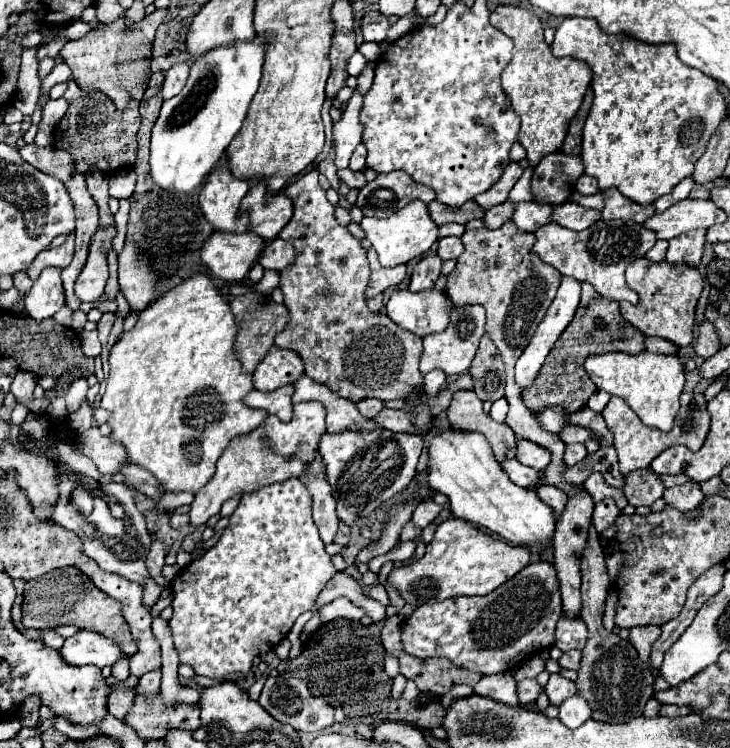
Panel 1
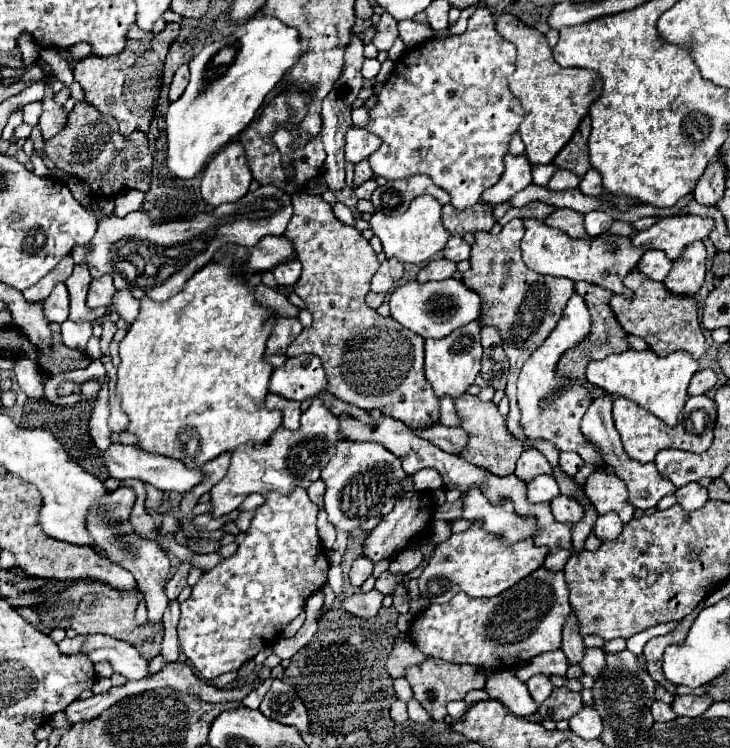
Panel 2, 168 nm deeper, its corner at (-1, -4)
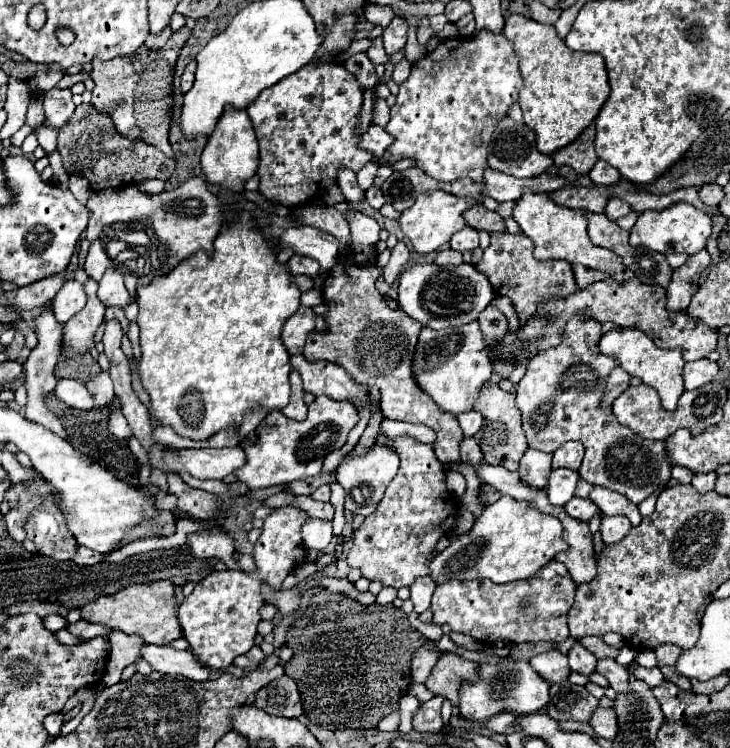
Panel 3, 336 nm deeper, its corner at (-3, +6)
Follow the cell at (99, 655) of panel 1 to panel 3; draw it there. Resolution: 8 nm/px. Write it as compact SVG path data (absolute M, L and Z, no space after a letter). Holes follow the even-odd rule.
M145 643L139 655L153 667L153 671L159 671L163 675L183 675L193 681L205 681L211 675L207 667L195 661L191 651L177 651L173 647L159 647Z

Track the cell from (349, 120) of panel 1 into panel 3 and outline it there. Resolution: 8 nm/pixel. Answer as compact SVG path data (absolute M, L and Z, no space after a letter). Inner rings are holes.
M371 123L369 129L361 135L359 139L359 147L365 151L371 151L375 157L383 157L385 149L393 143L393 137L379 125Z

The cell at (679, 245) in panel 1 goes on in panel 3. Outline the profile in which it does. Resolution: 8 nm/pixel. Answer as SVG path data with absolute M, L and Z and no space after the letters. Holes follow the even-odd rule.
M701 249L695 255L689 255L689 259L673 271L673 277L667 285L667 309L687 309L691 297L699 289L699 279L703 271L709 267L709 253L707 249Z

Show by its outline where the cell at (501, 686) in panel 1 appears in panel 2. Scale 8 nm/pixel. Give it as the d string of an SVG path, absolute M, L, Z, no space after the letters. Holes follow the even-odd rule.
M499 671L489 677L485 691L489 693L489 699L501 701L517 717L533 715L539 709L537 703L531 699L527 685L509 671Z

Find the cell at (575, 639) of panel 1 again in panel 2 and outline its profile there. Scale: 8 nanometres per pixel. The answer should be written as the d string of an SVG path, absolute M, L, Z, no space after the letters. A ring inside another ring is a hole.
M585 649L585 659L581 661L581 669L585 675L591 675L593 679L599 677L599 673L605 669L605 655L601 649Z

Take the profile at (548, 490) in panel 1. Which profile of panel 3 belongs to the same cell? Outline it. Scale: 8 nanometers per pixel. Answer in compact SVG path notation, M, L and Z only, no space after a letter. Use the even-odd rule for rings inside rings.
M573 497L573 499L565 505L565 511L567 511L573 519L579 519L579 521L589 521L595 513L599 513L597 505L595 505L591 499L581 499L581 497Z

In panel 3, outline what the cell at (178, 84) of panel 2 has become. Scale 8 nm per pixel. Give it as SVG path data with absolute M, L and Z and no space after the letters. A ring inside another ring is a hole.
M191 61L191 63L185 67L183 75L181 75L181 91L183 91L183 93L187 93L187 91L191 89L193 79L195 79L195 61Z

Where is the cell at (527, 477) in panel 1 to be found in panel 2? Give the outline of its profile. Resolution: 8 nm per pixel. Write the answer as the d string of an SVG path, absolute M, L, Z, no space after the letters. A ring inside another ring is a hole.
M541 475L527 485L527 497L531 503L551 503L559 495L557 481L551 475Z

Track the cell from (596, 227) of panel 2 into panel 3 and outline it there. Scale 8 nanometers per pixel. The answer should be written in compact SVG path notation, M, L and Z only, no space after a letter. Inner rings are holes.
M609 199L609 203L607 203L607 207L605 207L605 215L609 217L609 219L619 219L619 217L623 217L623 215L627 215L631 211L631 207L625 203L625 201L621 201L621 199Z

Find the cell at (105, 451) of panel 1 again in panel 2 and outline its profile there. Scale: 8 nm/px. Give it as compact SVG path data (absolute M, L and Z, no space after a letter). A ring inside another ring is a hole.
M113 443L107 451L103 451L103 459L107 463L109 475L115 479L139 479L143 483L149 483L161 491L177 491L177 493L187 493L193 487L197 487L203 479L205 473L201 469L187 469L179 459L163 457L163 455L153 455L147 451L141 451L139 447L133 445L121 445Z

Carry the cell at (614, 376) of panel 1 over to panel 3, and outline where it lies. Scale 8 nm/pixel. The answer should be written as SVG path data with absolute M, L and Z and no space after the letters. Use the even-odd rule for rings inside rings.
M639 329L609 331L607 335L601 337L599 349L601 349L603 355L615 357L615 361L619 361L619 367L625 369L631 377L639 377L645 385L653 387L659 393L659 397L661 397L663 409L667 409L667 411L675 411L677 409L677 401L679 401L681 393L685 391L685 387L683 387L685 359L683 359L683 353L679 349L671 349L671 351L669 349L659 349Z

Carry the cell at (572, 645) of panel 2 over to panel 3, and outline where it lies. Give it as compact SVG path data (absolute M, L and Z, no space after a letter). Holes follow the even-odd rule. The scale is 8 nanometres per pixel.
M575 639L575 645L571 647L569 651L569 667L577 673L583 673L583 675L591 675L595 671L595 663L597 663L597 657L587 651L579 639Z

